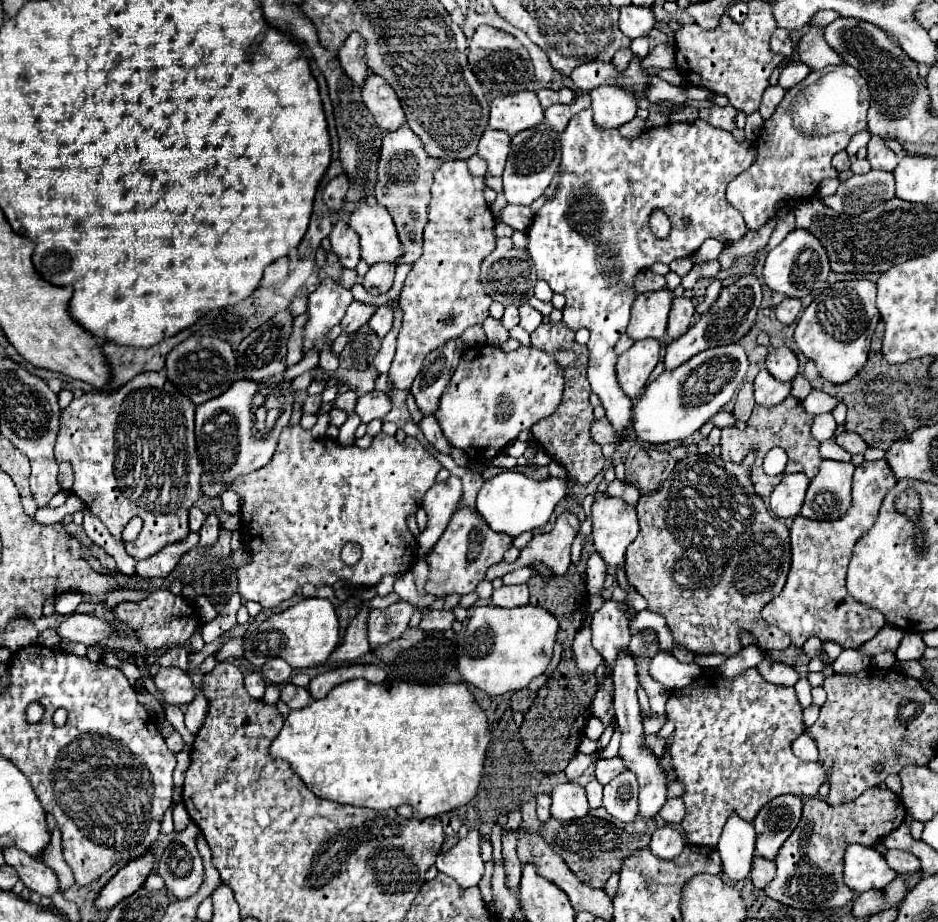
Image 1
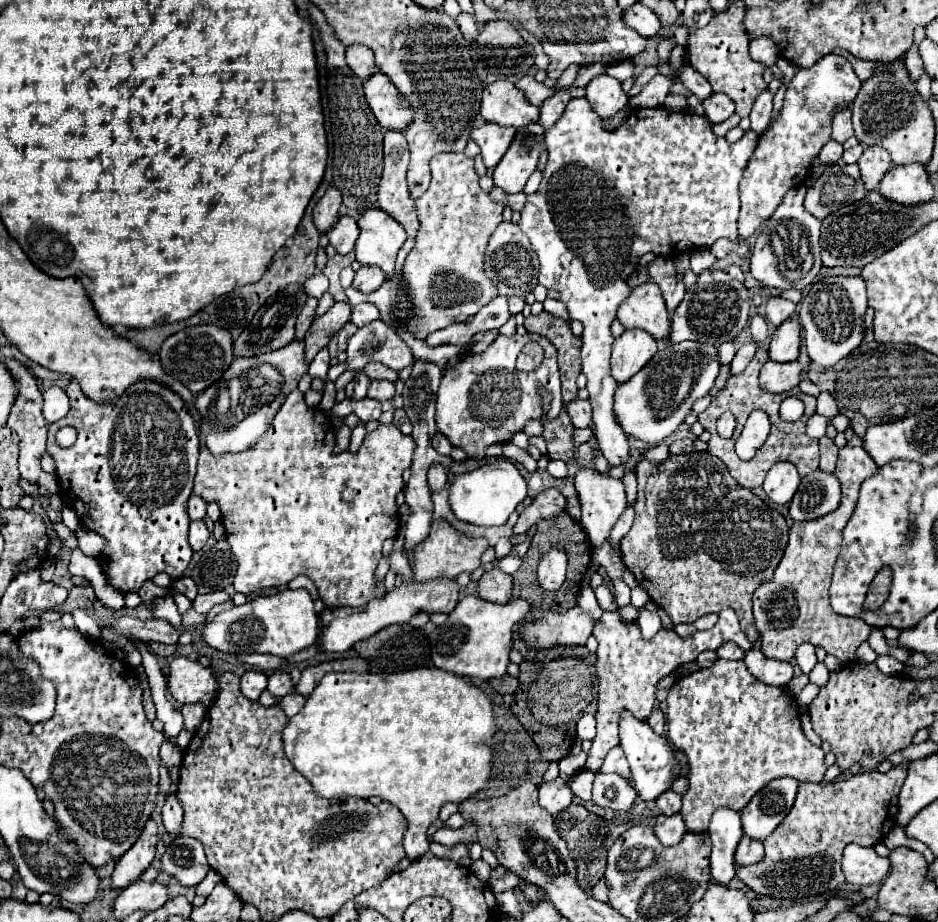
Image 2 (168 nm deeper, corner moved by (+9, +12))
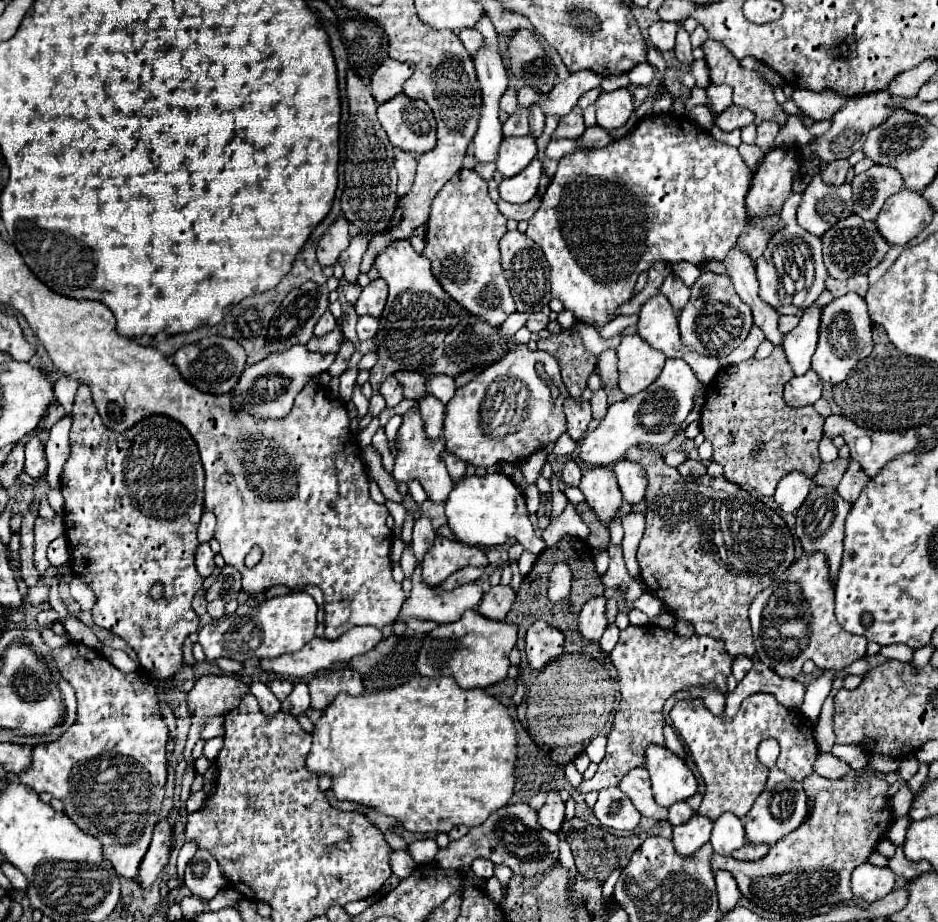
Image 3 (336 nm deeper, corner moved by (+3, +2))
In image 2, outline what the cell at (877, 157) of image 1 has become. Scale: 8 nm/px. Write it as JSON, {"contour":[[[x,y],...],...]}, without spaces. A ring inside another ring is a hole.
{"contour":[[[867,147],[857,161],[859,171],[861,171],[861,181],[867,191],[875,191],[877,185],[881,183],[883,175],[893,167],[889,151],[881,147]]]}

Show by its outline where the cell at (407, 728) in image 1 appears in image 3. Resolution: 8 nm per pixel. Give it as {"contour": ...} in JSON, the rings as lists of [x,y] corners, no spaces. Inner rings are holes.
{"contour":[[[419,675],[397,689],[377,691],[377,693],[369,693],[369,695],[359,695],[359,697],[347,697],[347,693],[339,693],[339,697],[335,697],[335,701],[323,711],[323,715],[315,723],[311,735],[313,735],[313,747],[305,759],[305,767],[309,769],[309,773],[315,773],[317,777],[329,775],[331,783],[333,783],[331,791],[335,793],[335,797],[339,801],[363,803],[363,805],[375,809],[377,813],[395,817],[403,823],[403,827],[407,831],[449,833],[459,823],[463,823],[467,827],[475,827],[475,825],[483,823],[489,817],[489,813],[507,805],[507,801],[513,795],[513,787],[515,787],[513,769],[515,769],[515,759],[517,759],[517,743],[515,743],[515,727],[513,727],[513,721],[509,717],[507,707],[501,705],[499,699],[487,695],[483,689],[471,689],[471,691],[461,689],[453,677],[437,677],[435,679],[435,677],[421,677]]]}

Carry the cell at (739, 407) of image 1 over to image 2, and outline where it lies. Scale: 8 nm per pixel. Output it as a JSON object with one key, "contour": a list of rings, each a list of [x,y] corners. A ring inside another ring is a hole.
{"contour":[[[755,341],[741,345],[739,351],[737,351],[737,355],[735,355],[735,359],[733,359],[733,363],[731,363],[731,371],[733,371],[733,373],[743,371],[743,369],[747,367],[747,363],[753,359],[755,351],[757,351],[757,343],[755,343]]]}

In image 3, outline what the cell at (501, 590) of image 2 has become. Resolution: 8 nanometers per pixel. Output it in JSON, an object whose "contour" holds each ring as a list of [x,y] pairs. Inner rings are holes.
{"contour":[[[495,585],[483,595],[483,599],[479,603],[479,613],[487,619],[503,621],[507,611],[511,609],[513,601],[515,601],[515,591],[511,587]]]}

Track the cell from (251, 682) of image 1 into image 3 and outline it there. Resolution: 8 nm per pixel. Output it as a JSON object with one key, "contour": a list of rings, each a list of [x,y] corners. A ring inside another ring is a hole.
{"contour":[[[253,681],[253,683],[249,683],[249,691],[257,697],[259,707],[261,707],[261,711],[263,711],[265,715],[273,715],[273,713],[277,713],[277,711],[281,709],[279,699],[273,697],[271,689],[269,689],[265,683],[261,683],[261,681]]]}

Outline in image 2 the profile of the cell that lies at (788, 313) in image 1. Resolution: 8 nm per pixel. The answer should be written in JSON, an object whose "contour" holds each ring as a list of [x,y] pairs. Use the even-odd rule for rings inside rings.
{"contour":[[[777,297],[777,299],[769,299],[767,301],[767,307],[765,307],[765,313],[767,313],[767,319],[773,323],[773,325],[781,325],[785,319],[789,319],[793,313],[795,313],[797,305],[783,299],[783,297]]]}

